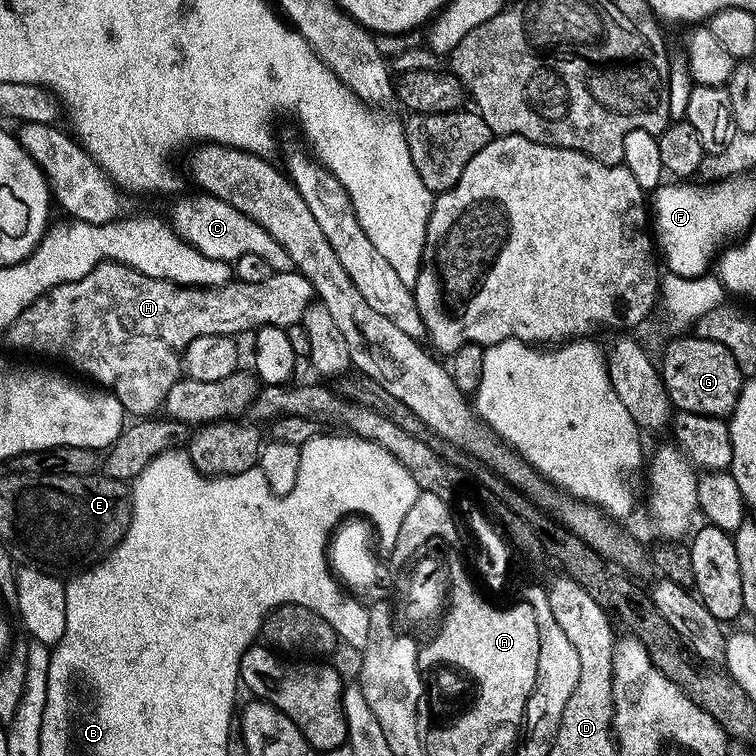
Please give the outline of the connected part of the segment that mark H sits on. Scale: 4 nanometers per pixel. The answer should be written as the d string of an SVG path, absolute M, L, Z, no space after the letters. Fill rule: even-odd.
M104 260L98 266L94 266L94 270L90 270L90 274L86 274L82 278L78 278L69 284L59 284L50 289L46 295L40 296L34 302L30 302L30 306L26 306L26 310L22 310L22 314L18 314L18 318L14 318L14 322L8 327L6 339L12 348L17 348L20 352L33 352L36 356L53 356L54 359L64 359L66 363L73 364L79 375L93 376L95 383L99 387L113 392L118 398L118 402L122 402L125 413L132 418L148 418L153 414L161 411L164 403L164 395L170 390L170 386L174 386L176 380L182 376L182 357L186 346L190 346L190 342L194 338L202 338L203 336L230 336L235 337L236 332L248 332L258 328L265 328L268 324L275 328L287 329L291 324L299 324L303 321L304 311L307 310L314 302L314 293L312 284L301 272L295 270L291 272L277 272L261 284L241 284L239 282L229 282L219 286L189 286L186 284L175 284L169 280L159 280L158 278L150 278L146 274L142 274L138 270L128 268L124 264L118 263L116 260Z

